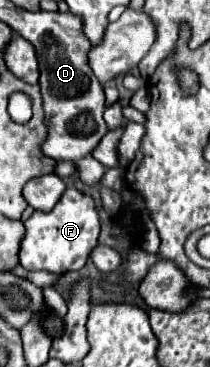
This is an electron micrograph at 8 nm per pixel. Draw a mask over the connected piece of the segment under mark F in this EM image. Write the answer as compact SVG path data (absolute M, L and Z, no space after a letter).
M66 189L52 211L34 211L34 215L24 221L24 227L26 237L20 245L20 265L28 271L42 269L56 275L82 269L92 249L98 245L100 235L100 219L94 199L78 189Z

